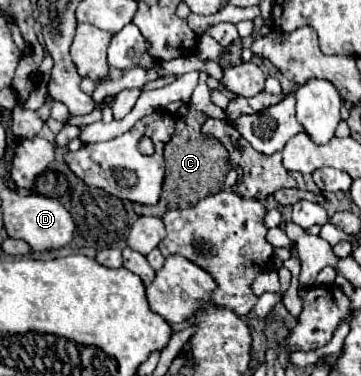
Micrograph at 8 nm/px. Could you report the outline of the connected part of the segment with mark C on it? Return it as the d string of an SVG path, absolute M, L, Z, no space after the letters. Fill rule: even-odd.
M189 105L187 115L181 115L175 119L175 133L173 139L165 145L165 183L163 193L157 205L143 207L137 205L139 215L157 215L161 217L169 209L185 209L197 203L199 199L205 199L207 195L219 193L225 189L225 177L231 169L239 169L229 161L229 151L211 135L205 135L201 131L201 125L209 119L207 113L197 111L193 105Z

